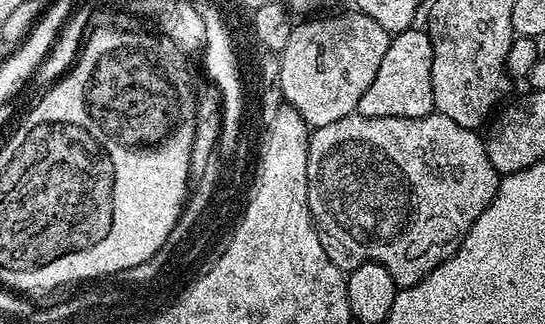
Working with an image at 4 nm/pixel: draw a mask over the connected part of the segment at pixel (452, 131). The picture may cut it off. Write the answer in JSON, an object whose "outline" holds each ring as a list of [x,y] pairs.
{"outline":[[[433,111],[428,116],[420,118],[372,118],[351,114],[340,118],[340,122],[328,122],[328,126],[320,126],[310,133],[308,146],[308,210],[314,219],[314,228],[318,231],[320,246],[324,246],[324,254],[335,266],[349,270],[361,264],[379,264],[392,274],[394,283],[399,289],[410,288],[416,282],[423,280],[432,269],[444,263],[460,246],[460,242],[468,234],[468,230],[484,214],[484,210],[492,202],[498,189],[499,172],[488,158],[485,139],[473,128],[465,128],[452,118],[442,116]]]}

